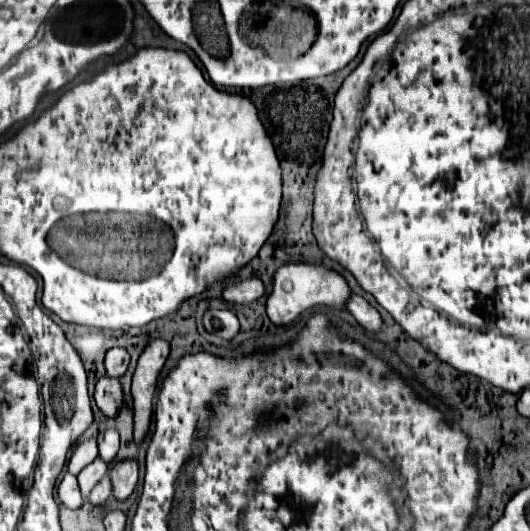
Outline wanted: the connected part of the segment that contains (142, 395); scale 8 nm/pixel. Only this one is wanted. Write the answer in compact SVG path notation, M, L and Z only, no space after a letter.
M152 340L138 358L138 366L132 378L134 396L134 440L140 442L148 430L152 416L152 396L156 388L158 374L168 358L170 344L166 340Z

